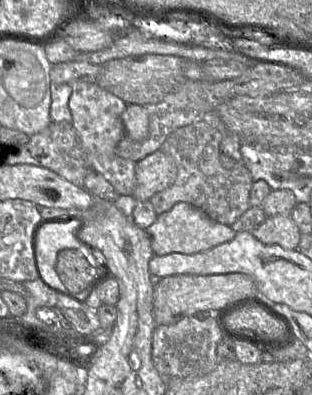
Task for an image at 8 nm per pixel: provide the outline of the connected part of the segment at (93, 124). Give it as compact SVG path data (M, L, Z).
M71 80L67 84L72 88L68 102L72 124L87 151L92 169L102 174L119 195L133 196L136 187L136 162L123 159L115 153L117 144L125 135L122 114L127 103L96 83Z

